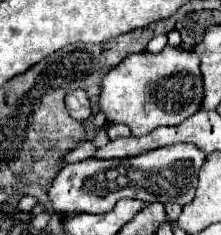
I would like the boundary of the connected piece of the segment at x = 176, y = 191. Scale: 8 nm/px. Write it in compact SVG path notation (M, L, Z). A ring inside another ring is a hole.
M189 143L169 145L123 159L85 159L69 163L57 173L53 185L49 187L49 197L53 209L65 217L79 213L107 213L123 197L147 203L179 203L183 207L195 197L197 173L203 163L205 153Z

